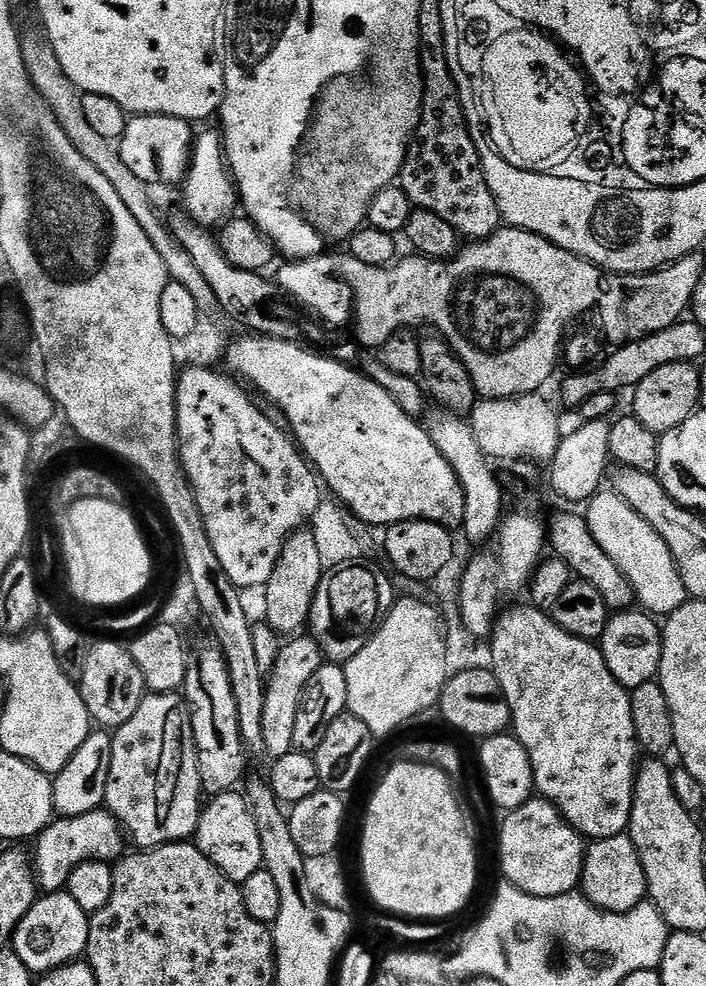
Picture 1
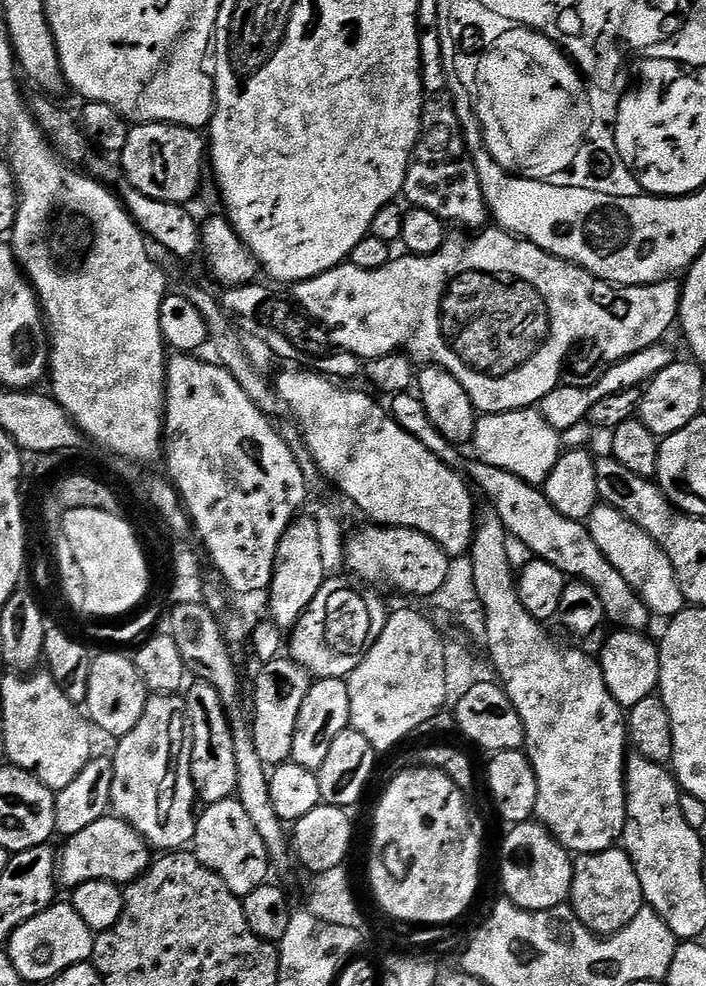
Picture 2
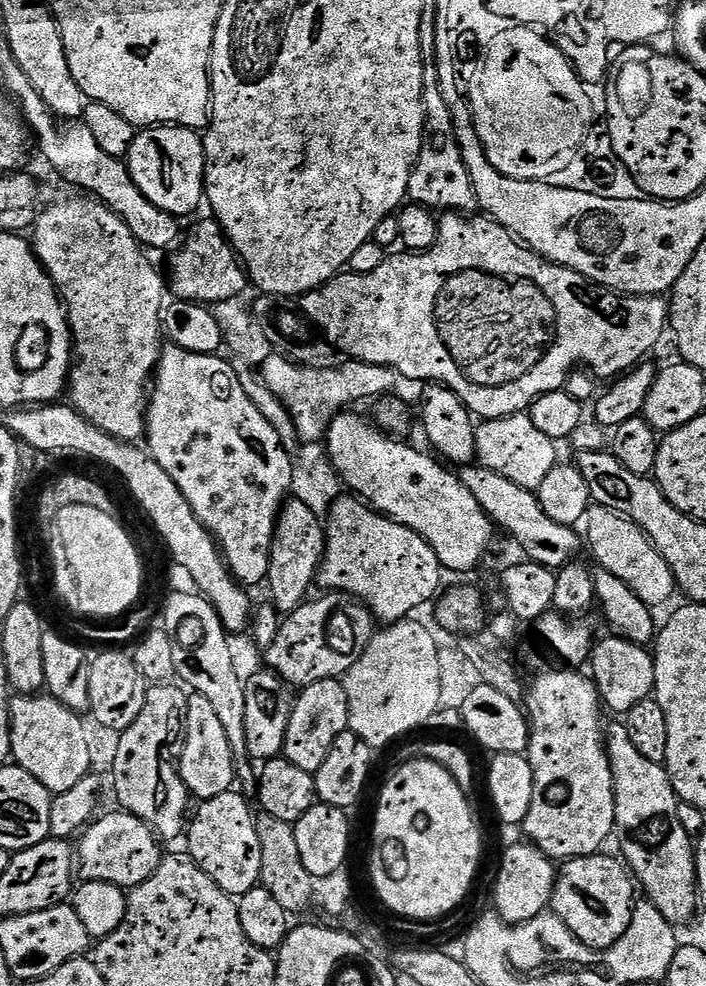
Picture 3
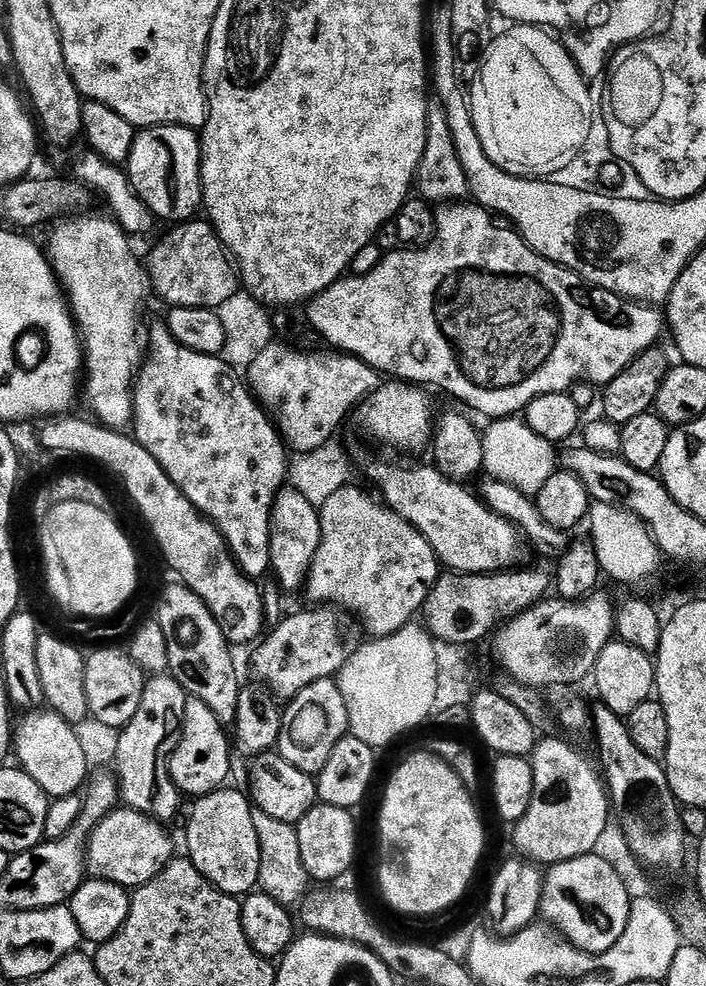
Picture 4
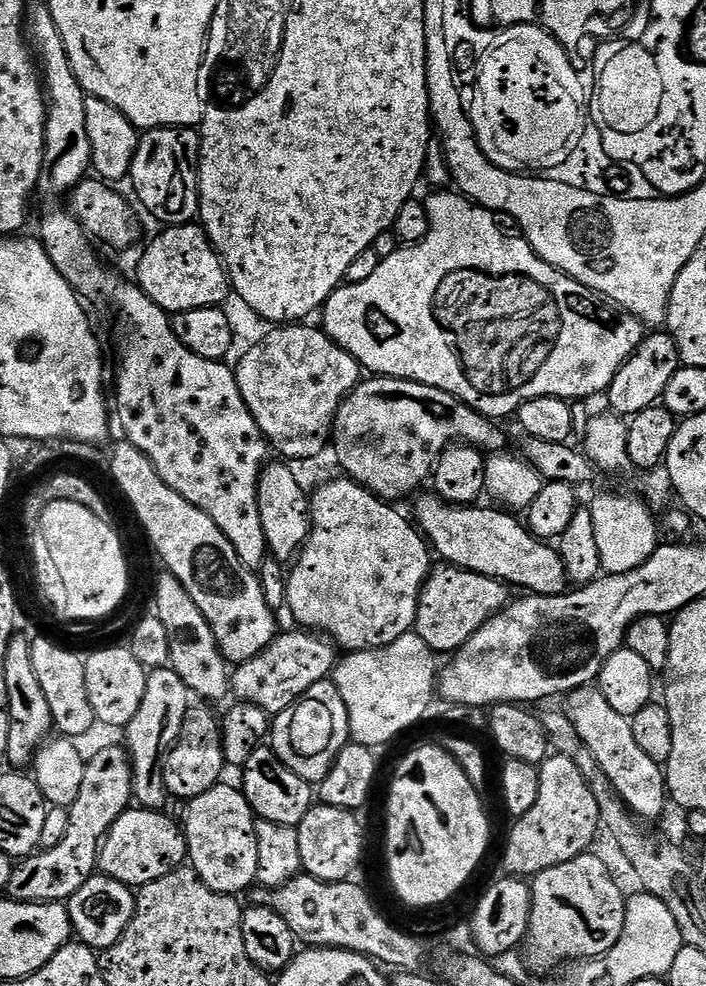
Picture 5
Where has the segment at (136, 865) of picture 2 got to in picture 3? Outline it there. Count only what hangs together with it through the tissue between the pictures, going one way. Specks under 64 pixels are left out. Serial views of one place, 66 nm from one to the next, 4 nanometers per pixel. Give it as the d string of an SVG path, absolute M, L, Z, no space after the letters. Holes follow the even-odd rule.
M115 811L93 819L83 829L80 844L78 840L78 872L85 881L101 880L131 890L158 870L162 859L161 841L145 820L139 820L132 812Z

